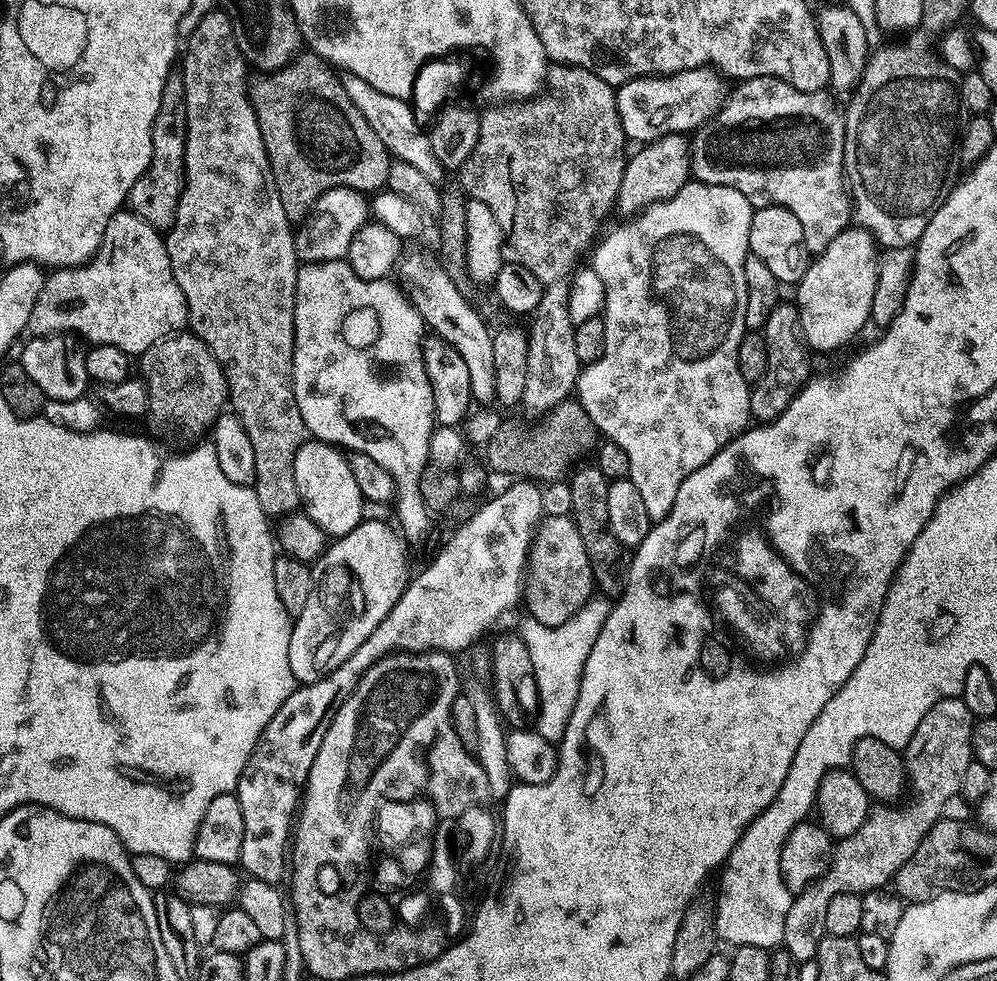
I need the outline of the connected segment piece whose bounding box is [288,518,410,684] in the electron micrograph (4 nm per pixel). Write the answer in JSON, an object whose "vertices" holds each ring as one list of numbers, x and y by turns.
{"vertices":[[365,518,358,526,354,526,354,530,350,530,350,534,335,537,325,547,323,556,311,565,314,590,310,590,310,599,302,614,294,617,288,651,290,670,300,684,313,684,338,670,338,666,342,666,342,662,346,662,346,658,350,658,350,654,354,654,354,650,358,650,358,646,362,646,370,634,374,634,378,622,390,614,394,602,398,602,408,587,410,571,408,552,404,549,405,537,393,528,380,520]]}

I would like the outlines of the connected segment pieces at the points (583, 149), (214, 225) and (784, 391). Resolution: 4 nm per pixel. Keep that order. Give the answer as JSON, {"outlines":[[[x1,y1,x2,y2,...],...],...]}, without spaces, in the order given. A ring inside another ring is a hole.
{"outlines":[[[552,64,546,84,548,89,543,94,523,102,492,106,496,108,480,116,478,146,474,146,458,172,467,195,490,206,490,214,494,214,504,235,505,261,526,266,545,286,561,283,581,263,580,255,593,247,600,223,607,218,608,211,613,211,626,163,623,153,626,137,616,113,613,85,602,82,590,70,569,68,567,64]],[[213,10,202,18,194,32,186,39,188,49,183,49,182,64,184,60,184,92,182,91,182,103,184,105,184,188,180,191,180,197,176,199,176,217,172,227,167,229,164,236,166,254,170,258,170,266,174,270,174,278,178,286,182,286,182,294,186,298,188,307,188,328,193,336,197,336,214,354,214,358,222,366,224,377,228,383,228,399,231,411,246,426,246,434,250,438,254,450,254,474,256,475,256,497,258,506,269,518,287,518,301,507,298,494,298,482,294,482,294,458,298,450,304,445,306,433,302,414,298,410,298,402,292,385,292,363,294,362,294,306,296,305,296,273,298,261,296,258,296,237,294,224,286,214,282,206,282,198,276,189,276,179,272,173,272,167,266,154,266,146,262,142,262,130,258,130,258,118,254,114,252,97,250,95,249,81,244,81,250,75,250,69,244,63,242,54,238,50,238,42,234,38,232,29,232,17,225,12]],[[778,302,770,310,770,316,766,318,762,335,766,342,768,365,766,372,750,388,750,410,752,416,760,422,767,422,780,416,782,410,788,408,789,402,810,379,810,371,808,372,809,353,806,351,806,345,798,331,800,315,795,303,784,303]]]}

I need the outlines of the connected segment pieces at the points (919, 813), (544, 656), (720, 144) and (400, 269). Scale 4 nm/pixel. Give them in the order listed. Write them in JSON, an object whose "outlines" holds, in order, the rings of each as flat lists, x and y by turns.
{"outlines":[[[947,696,942,702,938,702,930,709,926,714,926,718,922,718,922,722,918,722,918,730,914,730,914,734,910,738,910,742,902,749,902,755,904,757,904,768,908,771,908,782,910,785,910,792,913,792,916,797,906,808,900,808,901,806,876,806,871,809,865,822,862,826,855,830,854,834,850,834,849,837,841,839,839,843,833,847,832,850,832,864,826,870,826,874,821,880,816,880,811,884,804,892,797,892,792,897,792,905,790,910,786,910,786,922,784,923,784,938,782,941,783,951,788,952,792,956,793,960,797,962,803,962,805,960,815,960,816,951,818,946,822,942,822,938,826,935,826,906,830,906,830,898,834,898,834,894,846,894,847,892,855,892,857,894,863,894,865,892,878,892,887,889,889,885,893,883,898,874,898,870,902,870,902,866,906,866,906,862,910,858,910,854,914,854,914,850,918,850,918,846,922,842,922,838,926,838,928,831,933,828,936,821,941,819,945,815,944,807,951,802,952,799,957,799,960,796,960,787,962,786,962,778,966,775,966,766,972,764,972,726,974,723,974,717,970,714,970,710,966,706,966,702,961,700,959,696]],[[604,598,587,600,562,626,551,628,542,626,537,620,525,619,522,639,528,648,527,663,536,674,536,690,538,693,538,720,544,724,563,726,568,723,574,710,574,702,578,698,582,670,586,666,586,658,590,658,590,650,594,650,594,642,598,642,598,634,610,614,612,604]],[[759,76,753,80,741,80,735,85,736,89,727,96,726,99,717,107,715,115,709,117,704,124,693,131,690,136,690,151,688,162,690,172,695,179,701,180,703,184,717,184,718,186,730,186,738,190,738,194,746,194,746,198,752,204,753,209,765,208,771,204,782,206,802,222,802,234,806,234,806,246,809,253,818,254,842,234,844,228,850,224,850,201,846,193,844,182,844,117,841,109,836,109,834,101,828,97,827,91,823,92,803,92,786,82,782,82,773,76]],[[412,252,409,256,407,256,407,254,401,255,394,269,395,275,400,275,400,280,398,279,398,287,412,303,414,310,418,310,418,314,423,318,425,325,427,325,435,335,441,336,447,344,454,346,454,350,458,350,458,354,462,354,462,362,466,362,466,370,470,370,470,390,472,391,473,401,480,406,491,405,496,399,496,395,494,394,494,346,492,345,492,332,490,331,490,328,487,328,487,326,484,325,483,318,476,313,474,308,476,306,466,298,462,298,462,294,458,294,458,289,456,289,453,282,450,282,450,277,446,274,445,270,443,270,443,266,440,265,439,259,437,259,432,252,431,254,428,252]]]}

